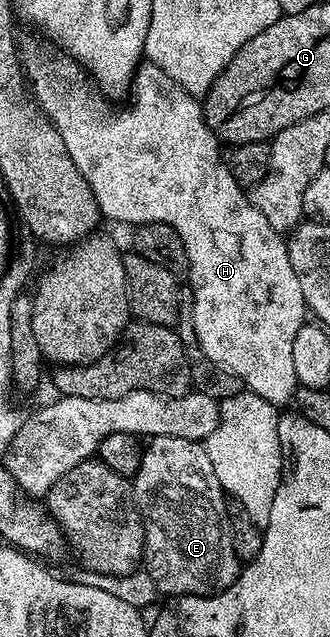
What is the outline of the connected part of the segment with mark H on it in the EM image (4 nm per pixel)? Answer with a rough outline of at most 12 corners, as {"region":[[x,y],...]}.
{"region":[[22,39],[106,221],[170,224],[197,348],[274,406],[307,309],[202,101]]}

